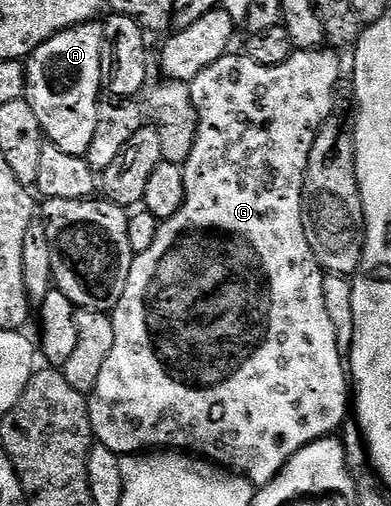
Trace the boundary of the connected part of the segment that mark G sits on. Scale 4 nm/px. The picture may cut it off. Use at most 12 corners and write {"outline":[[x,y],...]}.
{"outline":[[329,47],[189,82],[95,442],[272,483],[352,385],[302,222]]}

